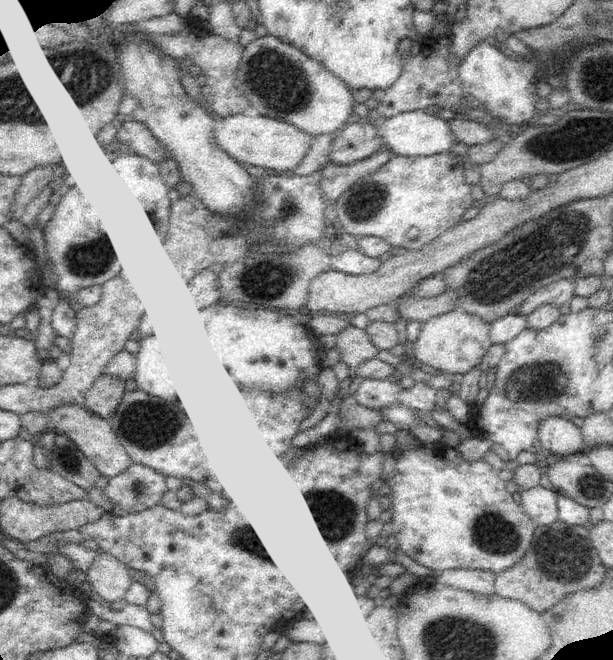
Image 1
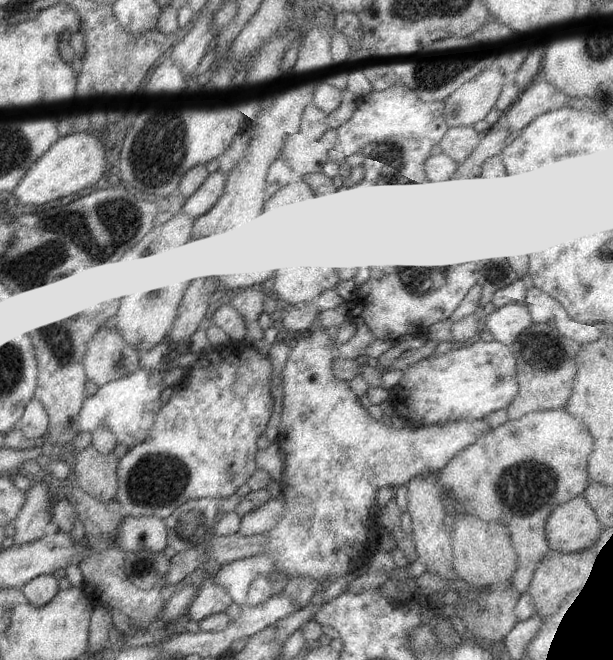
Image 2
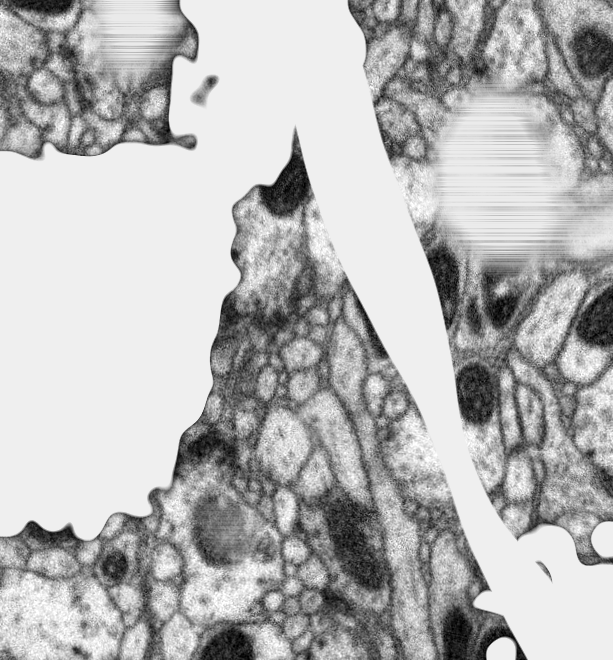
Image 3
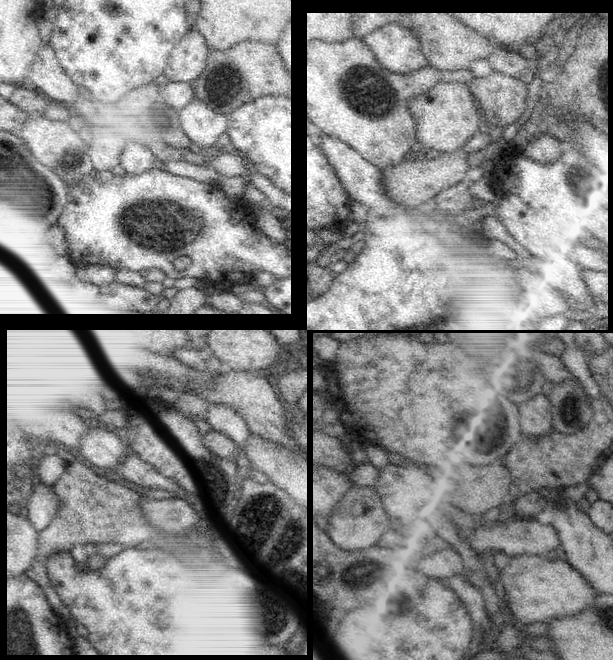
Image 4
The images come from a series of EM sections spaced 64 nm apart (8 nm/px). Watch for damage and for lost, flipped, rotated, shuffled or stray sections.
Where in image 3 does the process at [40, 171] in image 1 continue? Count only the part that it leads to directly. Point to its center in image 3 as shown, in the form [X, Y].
[563, 83]

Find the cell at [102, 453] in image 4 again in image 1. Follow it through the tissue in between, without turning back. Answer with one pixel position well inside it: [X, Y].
[415, 134]

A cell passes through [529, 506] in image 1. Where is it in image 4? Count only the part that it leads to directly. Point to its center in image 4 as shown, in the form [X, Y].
[205, 125]

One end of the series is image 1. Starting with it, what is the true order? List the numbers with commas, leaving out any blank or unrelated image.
1, 3, 2, 4

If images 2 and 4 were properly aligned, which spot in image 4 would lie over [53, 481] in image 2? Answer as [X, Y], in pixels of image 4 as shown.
[498, 530]

